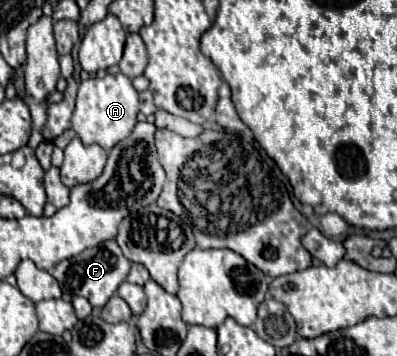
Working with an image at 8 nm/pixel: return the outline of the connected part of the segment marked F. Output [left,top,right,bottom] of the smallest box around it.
[53,240,131,306]

